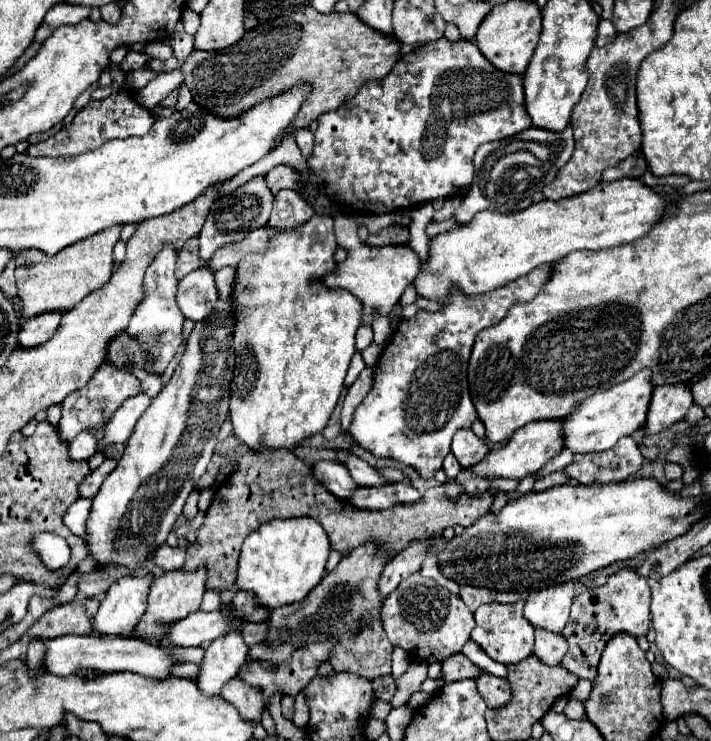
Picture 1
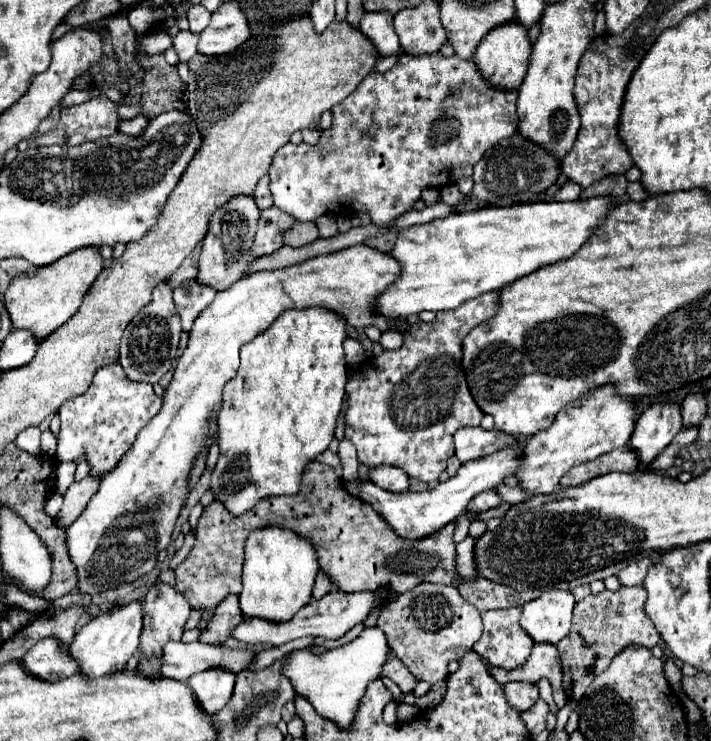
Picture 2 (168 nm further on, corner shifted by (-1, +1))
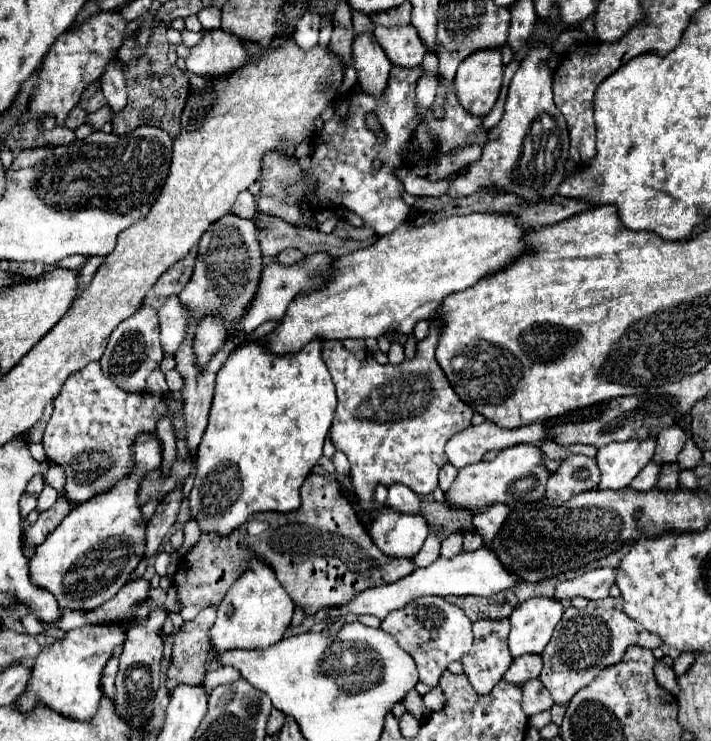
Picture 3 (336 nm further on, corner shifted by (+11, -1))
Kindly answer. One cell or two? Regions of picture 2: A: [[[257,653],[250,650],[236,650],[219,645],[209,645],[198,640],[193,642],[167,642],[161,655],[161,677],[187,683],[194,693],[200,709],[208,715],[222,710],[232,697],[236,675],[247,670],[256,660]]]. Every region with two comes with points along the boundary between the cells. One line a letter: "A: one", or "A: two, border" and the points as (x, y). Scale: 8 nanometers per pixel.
A: two, border (235, 675), (225, 668), (212, 667), (197, 671), (187, 682)

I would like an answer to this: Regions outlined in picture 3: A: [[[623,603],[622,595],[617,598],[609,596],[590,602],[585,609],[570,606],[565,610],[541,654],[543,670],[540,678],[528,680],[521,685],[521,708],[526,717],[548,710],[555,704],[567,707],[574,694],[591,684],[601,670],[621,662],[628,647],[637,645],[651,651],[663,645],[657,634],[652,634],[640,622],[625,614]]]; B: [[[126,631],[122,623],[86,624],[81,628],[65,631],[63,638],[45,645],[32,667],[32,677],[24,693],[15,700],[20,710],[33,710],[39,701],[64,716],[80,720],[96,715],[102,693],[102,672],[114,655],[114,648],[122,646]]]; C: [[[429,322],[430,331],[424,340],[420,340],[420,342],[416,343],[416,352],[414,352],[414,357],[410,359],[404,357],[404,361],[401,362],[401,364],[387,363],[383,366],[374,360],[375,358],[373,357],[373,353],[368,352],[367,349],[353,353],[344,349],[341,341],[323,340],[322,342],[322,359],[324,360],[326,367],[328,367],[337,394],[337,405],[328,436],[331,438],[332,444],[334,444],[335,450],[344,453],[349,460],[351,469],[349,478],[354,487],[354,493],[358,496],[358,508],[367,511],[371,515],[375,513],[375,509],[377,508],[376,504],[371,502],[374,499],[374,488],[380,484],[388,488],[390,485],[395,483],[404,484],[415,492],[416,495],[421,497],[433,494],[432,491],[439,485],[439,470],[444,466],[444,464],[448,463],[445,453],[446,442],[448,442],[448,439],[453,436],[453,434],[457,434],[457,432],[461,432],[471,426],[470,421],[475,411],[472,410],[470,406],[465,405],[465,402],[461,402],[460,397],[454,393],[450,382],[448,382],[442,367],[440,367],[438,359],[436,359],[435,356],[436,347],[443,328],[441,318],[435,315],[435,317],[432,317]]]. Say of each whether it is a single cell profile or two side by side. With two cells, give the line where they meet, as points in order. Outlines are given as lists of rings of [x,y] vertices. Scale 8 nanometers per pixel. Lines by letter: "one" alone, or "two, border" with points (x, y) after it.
A: two, border (539, 678), (547, 691), (555, 703)
B: one
C: one

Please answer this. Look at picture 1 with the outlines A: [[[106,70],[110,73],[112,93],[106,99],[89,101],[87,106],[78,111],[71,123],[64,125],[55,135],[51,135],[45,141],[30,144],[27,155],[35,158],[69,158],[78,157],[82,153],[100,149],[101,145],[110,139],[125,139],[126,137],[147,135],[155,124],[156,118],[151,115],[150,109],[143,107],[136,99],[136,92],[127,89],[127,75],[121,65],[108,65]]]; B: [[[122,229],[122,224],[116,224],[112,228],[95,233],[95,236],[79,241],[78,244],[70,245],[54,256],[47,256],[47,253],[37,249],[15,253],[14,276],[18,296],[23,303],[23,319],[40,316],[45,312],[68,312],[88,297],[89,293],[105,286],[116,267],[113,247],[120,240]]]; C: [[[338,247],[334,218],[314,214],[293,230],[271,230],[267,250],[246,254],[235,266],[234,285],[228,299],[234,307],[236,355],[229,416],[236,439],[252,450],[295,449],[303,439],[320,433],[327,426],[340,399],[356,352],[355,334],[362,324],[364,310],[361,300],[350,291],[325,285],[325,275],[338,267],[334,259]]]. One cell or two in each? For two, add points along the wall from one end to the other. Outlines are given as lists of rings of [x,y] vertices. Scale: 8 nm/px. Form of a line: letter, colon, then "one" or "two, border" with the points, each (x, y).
A: one
B: one
C: one

